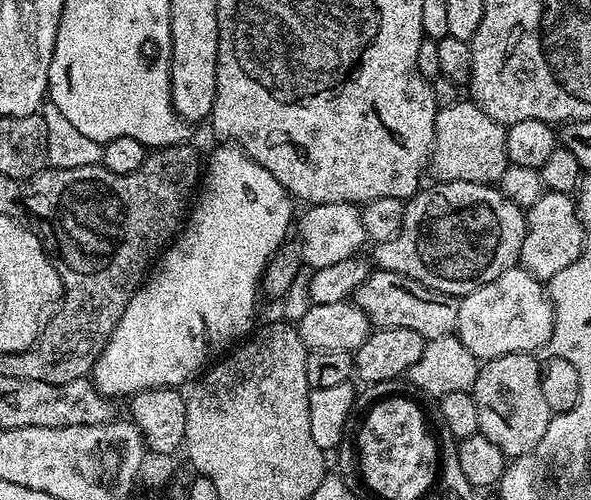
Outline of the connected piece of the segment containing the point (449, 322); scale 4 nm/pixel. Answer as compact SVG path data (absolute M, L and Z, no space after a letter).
M379 268L373 269L367 280L356 289L354 305L368 317L373 327L410 328L410 332L418 332L425 340L453 333L460 307L459 301L451 294L431 290L405 274Z

